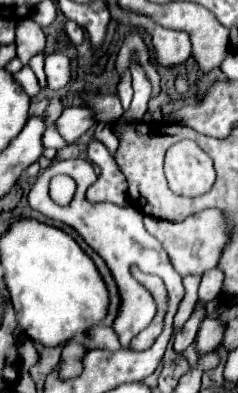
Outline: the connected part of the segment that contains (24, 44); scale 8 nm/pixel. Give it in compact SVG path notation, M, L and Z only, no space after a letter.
M24 20L18 28L16 28L16 56L28 64L28 60L36 54L44 50L44 32L42 28L34 22L34 20Z

